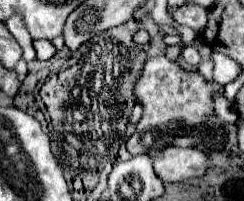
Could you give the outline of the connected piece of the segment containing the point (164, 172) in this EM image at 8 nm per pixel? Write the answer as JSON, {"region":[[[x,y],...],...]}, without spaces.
{"region":[[[169,146],[153,160],[157,178],[163,182],[183,182],[187,178],[203,176],[207,170],[207,156],[197,148]]]}

